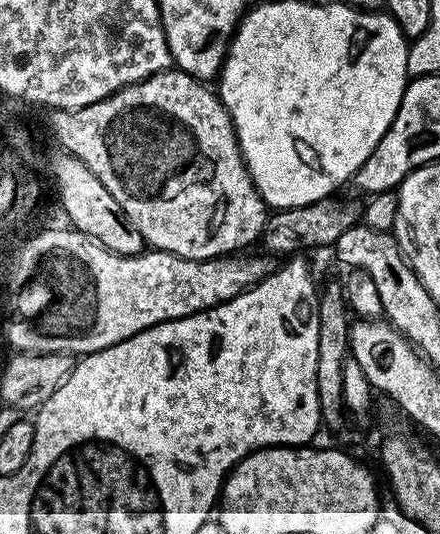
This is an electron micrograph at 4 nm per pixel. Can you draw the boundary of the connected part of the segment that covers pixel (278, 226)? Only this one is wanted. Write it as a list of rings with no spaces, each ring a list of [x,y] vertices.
[[[331,196],[328,198],[321,198],[319,202],[313,202],[312,204],[304,204],[303,206],[297,206],[296,208],[288,208],[287,210],[274,210],[273,213],[269,215],[266,219],[266,226],[262,229],[262,236],[260,239],[260,246],[263,251],[267,255],[270,256],[279,256],[278,254],[286,254],[285,256],[294,256],[297,255],[299,252],[306,252],[302,250],[314,250],[317,246],[326,246],[326,248],[333,247],[334,243],[340,240],[340,236],[344,236],[344,232],[348,232],[348,228],[352,228],[353,226],[359,225],[363,221],[364,218],[364,206],[363,203],[360,201],[358,202],[341,202],[338,199],[338,196]]]

